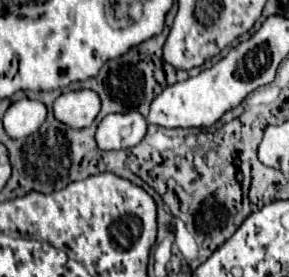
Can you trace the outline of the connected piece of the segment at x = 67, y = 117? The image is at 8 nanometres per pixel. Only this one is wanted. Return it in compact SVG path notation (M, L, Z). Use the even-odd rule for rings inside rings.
M94 90L64 92L54 102L54 116L70 128L86 128L100 112L100 96Z

